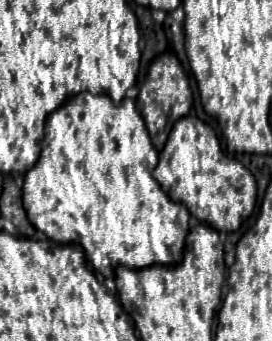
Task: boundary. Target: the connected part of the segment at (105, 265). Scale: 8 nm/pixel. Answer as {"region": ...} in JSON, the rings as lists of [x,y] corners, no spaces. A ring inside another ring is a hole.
{"region":[[[82,91],[74,97],[70,97],[68,101],[64,101],[56,111],[52,111],[46,119],[44,125],[44,139],[42,139],[42,153],[40,159],[36,161],[34,167],[30,167],[24,173],[24,187],[22,187],[22,199],[24,199],[24,209],[28,213],[30,223],[40,229],[42,233],[46,233],[52,241],[56,243],[78,243],[82,245],[84,253],[88,255],[88,259],[92,259],[92,265],[96,271],[100,271],[106,277],[112,277],[112,271],[116,269],[116,265],[126,265],[130,269],[142,269],[148,265],[176,265],[176,261],[180,261],[180,253],[184,249],[184,237],[188,235],[190,229],[190,213],[182,203],[174,203],[158,185],[158,181],[152,177],[152,171],[158,163],[158,151],[150,141],[148,129],[144,125],[144,119],[140,115],[140,111],[136,109],[134,99],[124,97],[120,103],[114,103],[108,95],[94,95],[88,91]]]}

